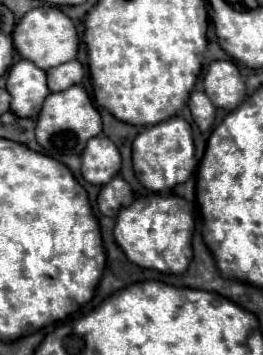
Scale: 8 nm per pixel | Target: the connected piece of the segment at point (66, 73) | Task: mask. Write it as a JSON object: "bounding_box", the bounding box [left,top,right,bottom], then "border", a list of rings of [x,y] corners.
{"bounding_box":[47,60,83,92],"border":[[[71,60],[47,70],[47,82],[51,92],[67,90],[69,86],[81,84],[81,80],[83,80],[83,66],[77,60]]]}

